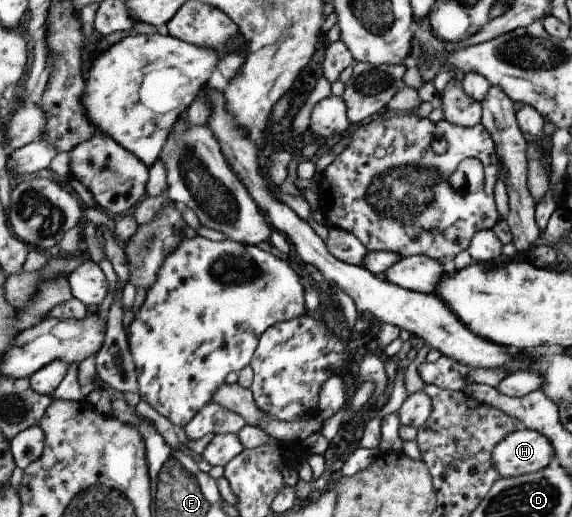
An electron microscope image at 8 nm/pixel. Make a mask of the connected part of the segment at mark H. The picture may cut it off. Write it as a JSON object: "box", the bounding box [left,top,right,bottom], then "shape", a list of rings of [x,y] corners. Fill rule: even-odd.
{"box":[491,428,554,478],"shape":[[[518,428],[491,449],[491,467],[499,478],[519,476],[544,469],[554,455],[549,441],[537,431]]]}

